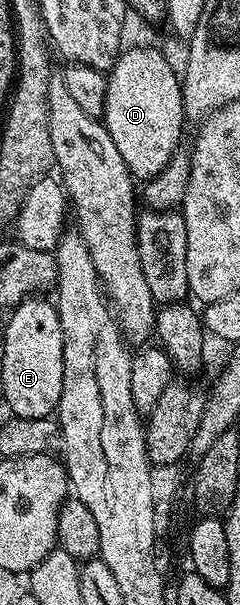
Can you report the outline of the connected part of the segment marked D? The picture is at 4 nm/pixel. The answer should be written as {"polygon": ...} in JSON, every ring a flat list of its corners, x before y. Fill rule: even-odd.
{"polygon":[[134,46,123,49,119,53,118,59,114,61,114,66,108,72,106,79,106,103,104,104,104,112,102,113,106,130,112,136,112,144,116,144,116,149,120,151,120,157,124,160,124,164,130,169,130,176,135,180,145,180,156,176,160,172,160,168,164,168,164,164,168,164,168,160,172,160,172,156,179,149,178,141,182,138,182,122,184,123,184,111,182,108,182,83,180,81,179,71,174,71,174,66,157,50,154,46]]}

